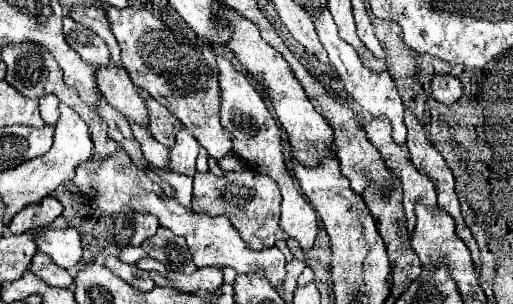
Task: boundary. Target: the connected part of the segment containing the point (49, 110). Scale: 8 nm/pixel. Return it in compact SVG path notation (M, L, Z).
M43 95L39 99L39 109L45 123L53 125L57 121L57 105L59 105L59 99L55 95Z

